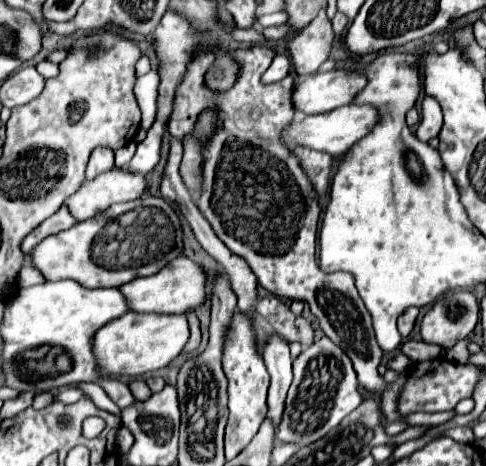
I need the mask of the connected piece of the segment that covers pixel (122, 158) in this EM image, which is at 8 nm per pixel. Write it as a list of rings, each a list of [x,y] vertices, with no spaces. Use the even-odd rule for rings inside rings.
[[[128,142],[126,146],[118,148],[118,150],[116,150],[116,164],[118,164],[118,166],[128,164],[128,160],[130,160],[132,154],[134,154],[134,150],[136,150],[136,142]]]

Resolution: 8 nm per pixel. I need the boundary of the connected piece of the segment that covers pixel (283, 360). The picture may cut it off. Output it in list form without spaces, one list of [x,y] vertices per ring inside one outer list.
[[[270,334],[264,344],[262,358],[270,372],[270,388],[268,388],[268,420],[274,424],[274,432],[282,420],[286,392],[292,382],[292,358],[288,350],[288,342],[284,342],[278,334]]]

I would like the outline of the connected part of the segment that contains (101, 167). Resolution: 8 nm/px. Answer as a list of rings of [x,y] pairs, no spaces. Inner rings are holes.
[[[94,148],[86,166],[86,178],[92,180],[94,176],[108,172],[114,168],[114,150],[112,148]]]

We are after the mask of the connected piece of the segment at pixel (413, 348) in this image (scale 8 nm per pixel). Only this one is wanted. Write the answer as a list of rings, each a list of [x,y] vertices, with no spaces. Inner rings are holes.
[[[406,340],[406,342],[402,342],[400,350],[402,350],[412,362],[434,360],[434,358],[440,356],[440,346],[428,344],[428,342],[416,342],[416,340]]]

